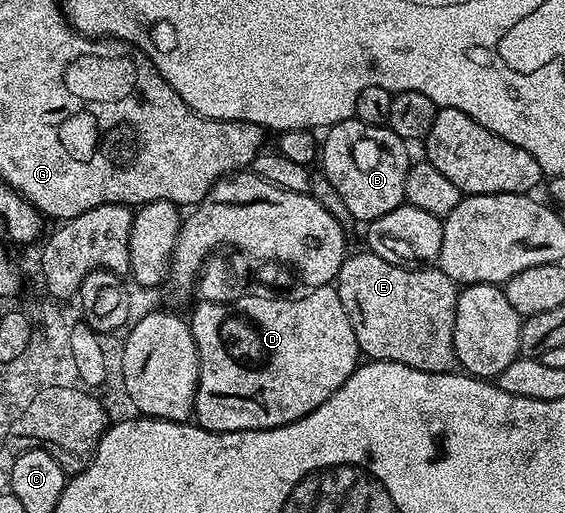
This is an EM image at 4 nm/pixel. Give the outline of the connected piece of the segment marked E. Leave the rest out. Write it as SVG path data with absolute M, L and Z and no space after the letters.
M368 249L361 250L355 255L354 252L347 254L340 265L340 273L336 280L340 305L344 305L344 313L348 313L352 333L356 333L359 352L370 361L396 361L400 365L408 365L412 369L428 373L449 372L456 363L454 326L459 284L450 280L437 265L401 267L376 257Z

